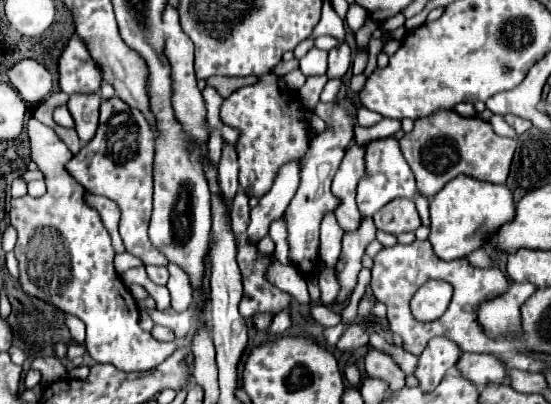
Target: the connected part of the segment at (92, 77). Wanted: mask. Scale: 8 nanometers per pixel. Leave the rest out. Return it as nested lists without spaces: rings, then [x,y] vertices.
[[[72,35],[60,61],[58,61],[58,85],[66,95],[74,93],[98,93],[102,85],[102,69],[92,59],[86,41],[80,35]]]

